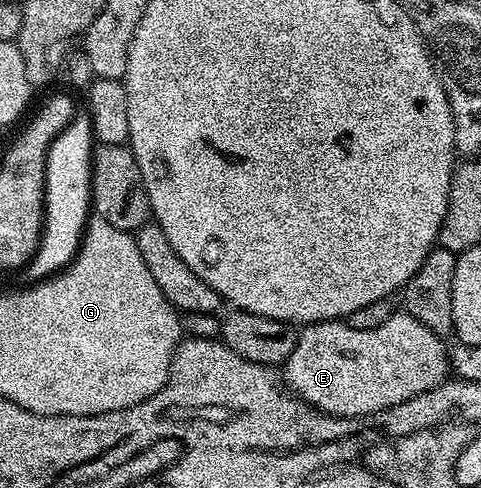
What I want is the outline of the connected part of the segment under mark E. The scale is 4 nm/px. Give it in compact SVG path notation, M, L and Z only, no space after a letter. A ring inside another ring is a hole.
M404 312L393 313L387 320L383 320L383 324L379 324L379 328L363 328L362 330L359 328L351 328L341 320L315 322L306 325L304 329L298 333L295 352L291 352L291 356L283 364L283 382L292 393L296 394L297 397L301 399L301 401L308 402L313 409L321 410L324 414L331 415L332 418L368 419L370 416L383 412L395 404L403 404L423 392L431 392L431 388L440 386L442 382L450 377L449 350L447 346L444 346L441 342L444 342L442 335L431 332L431 328L423 328L423 324L419 324L419 320L415 320L411 315Z

